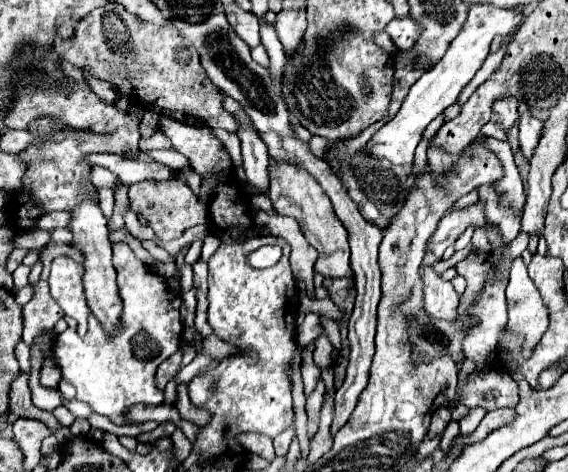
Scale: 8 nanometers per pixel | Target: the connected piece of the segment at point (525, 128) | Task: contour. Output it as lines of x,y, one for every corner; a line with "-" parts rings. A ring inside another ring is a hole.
520,102
518,112
520,112
520,120
518,120
518,126
520,126
520,148
522,148
522,154
526,158
532,158
532,150
536,148
536,142
540,140
540,126
544,126
544,124
530,114
526,102

